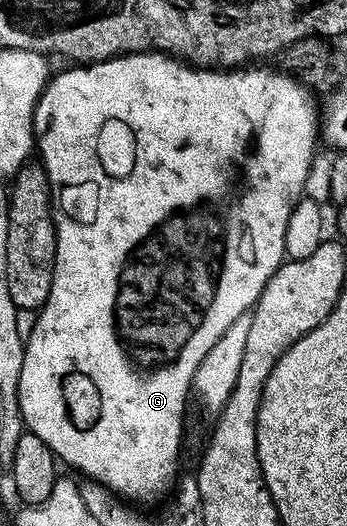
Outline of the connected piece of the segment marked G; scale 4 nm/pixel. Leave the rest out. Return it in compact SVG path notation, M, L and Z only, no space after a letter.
M159 51L149 53L128 53L120 57L109 57L107 61L95 61L93 63L82 63L78 69L66 69L63 73L55 72L50 80L46 82L38 105L34 109L34 131L40 135L36 141L37 152L42 152L40 163L46 171L46 178L50 181L50 192L56 202L56 228L58 230L58 246L54 256L54 278L52 279L52 291L48 299L37 310L34 321L34 330L29 330L25 338L26 354L24 355L24 371L20 371L20 383L18 384L18 406L22 411L22 419L25 428L31 433L40 435L44 443L53 451L55 458L67 461L74 469L79 469L83 478L91 481L99 481L102 485L108 486L113 493L130 503L142 503L138 501L158 501L166 492L169 494L175 488L178 473L178 452L182 449L182 420L186 417L186 400L191 400L194 376L212 343L236 323L240 315L251 312L258 296L264 291L268 279L281 265L287 256L285 249L285 232L288 229L289 217L294 208L304 197L306 191L306 180L308 179L308 167L312 163L314 154L320 145L320 105L314 97L297 81L297 76L286 71L274 69L250 69L254 67L234 67L229 71L223 71L218 67L195 67L185 60L174 55L167 55Z

